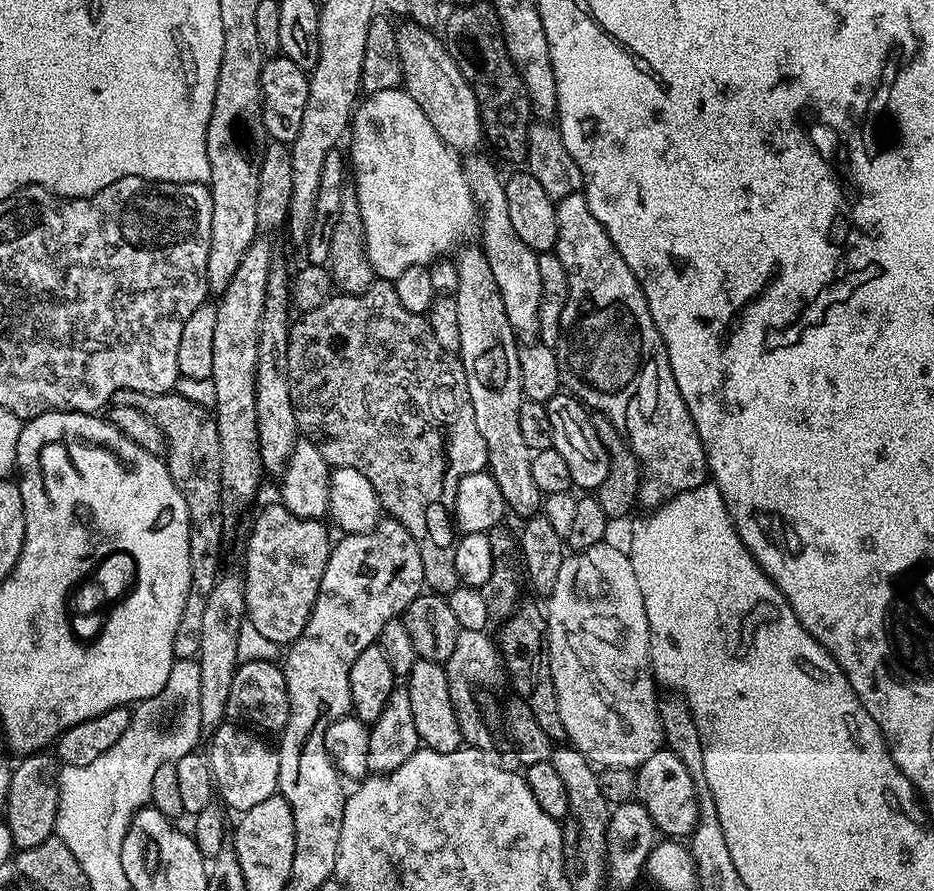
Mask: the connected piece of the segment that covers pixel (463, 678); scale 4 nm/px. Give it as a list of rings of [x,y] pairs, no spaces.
[[[460,629],[458,642],[454,645],[454,654],[444,661],[446,686],[450,690],[450,706],[454,706],[454,718],[458,718],[460,739],[467,747],[477,748],[485,754],[491,753],[492,728],[484,721],[484,712],[480,709],[480,700],[472,687],[475,684],[488,684],[502,676],[502,657],[497,641],[488,637],[487,631]]]

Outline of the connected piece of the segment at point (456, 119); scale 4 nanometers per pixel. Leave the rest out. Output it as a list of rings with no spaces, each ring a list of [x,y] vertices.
[[[411,22],[401,24],[404,25],[396,28],[396,45],[402,62],[404,91],[422,106],[422,114],[430,118],[438,138],[442,138],[447,148],[456,154],[474,151],[484,140],[484,127],[480,124],[478,101],[472,85],[462,78],[462,70],[458,70],[454,58],[450,58],[444,49],[443,39],[433,29]]]

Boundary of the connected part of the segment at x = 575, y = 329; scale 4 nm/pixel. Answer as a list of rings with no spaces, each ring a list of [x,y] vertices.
[[[583,191],[559,200],[556,221],[558,234],[554,251],[562,266],[566,266],[568,279],[568,297],[560,323],[562,339],[558,345],[563,387],[579,398],[585,408],[604,416],[624,435],[632,453],[640,459],[639,503],[645,504],[645,509],[655,509],[686,490],[702,486],[709,479],[704,447],[690,418],[690,410],[678,390],[678,382],[674,382],[668,351],[650,314],[642,286],[638,278],[634,278],[630,266],[626,266],[622,254],[618,254],[614,242],[610,242],[602,222],[594,218]]]

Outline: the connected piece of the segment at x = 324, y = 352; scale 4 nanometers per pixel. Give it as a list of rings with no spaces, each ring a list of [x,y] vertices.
[[[377,279],[362,294],[333,294],[329,296],[322,306],[314,310],[303,313],[299,317],[301,320],[293,319],[288,330],[288,381],[290,382],[290,398],[292,399],[292,409],[296,415],[296,427],[299,435],[308,440],[326,458],[326,462],[332,468],[353,468],[358,470],[374,486],[377,496],[380,498],[383,511],[391,519],[398,521],[414,538],[414,542],[420,551],[422,558],[422,574],[425,585],[433,593],[447,594],[453,592],[455,588],[461,587],[458,578],[458,566],[454,566],[454,547],[439,544],[432,537],[432,528],[428,525],[428,511],[435,504],[451,501],[456,495],[456,487],[466,474],[483,472],[488,466],[488,451],[486,442],[482,442],[482,434],[478,434],[478,422],[474,422],[474,406],[470,402],[470,390],[466,382],[466,370],[462,366],[459,355],[454,352],[442,350],[438,338],[430,330],[427,319],[424,316],[414,314],[398,302],[398,294],[393,281]]]

